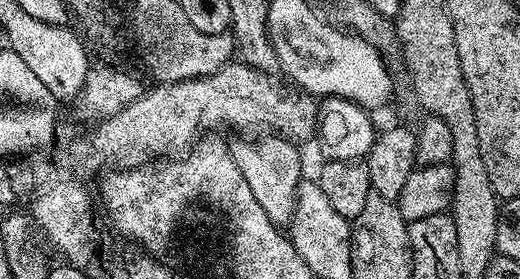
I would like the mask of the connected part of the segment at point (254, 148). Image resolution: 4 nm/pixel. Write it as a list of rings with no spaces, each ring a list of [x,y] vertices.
[[[264,135],[261,141],[252,139],[236,139],[230,148],[234,163],[238,163],[238,171],[250,183],[250,191],[254,191],[254,199],[262,206],[262,211],[270,215],[270,219],[278,227],[288,227],[292,223],[292,212],[296,206],[296,189],[302,180],[300,174],[300,153],[293,142],[279,135]]]

